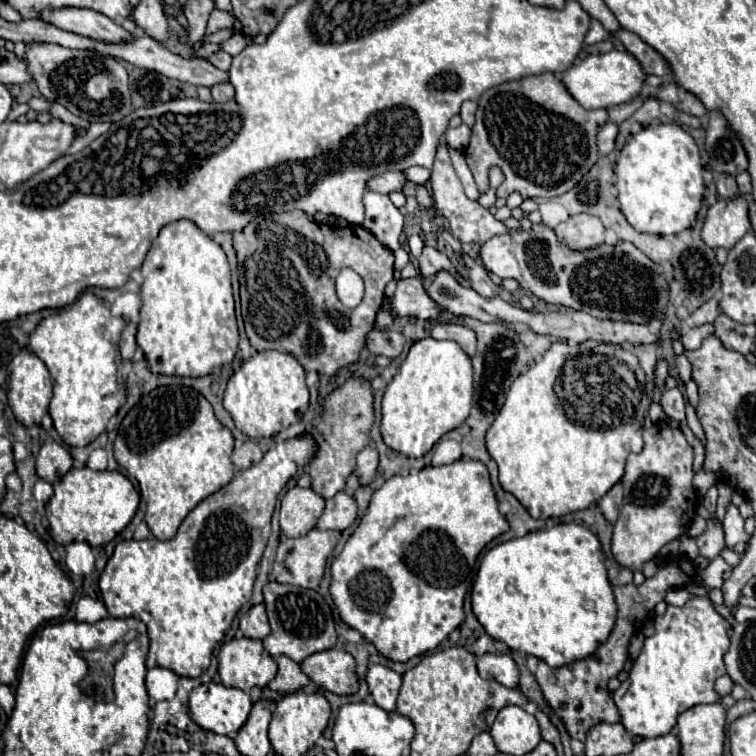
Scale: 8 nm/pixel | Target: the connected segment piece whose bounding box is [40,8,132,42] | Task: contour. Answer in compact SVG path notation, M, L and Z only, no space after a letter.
M60 8L60 10L42 10L40 20L54 24L56 28L88 36L92 40L104 42L124 42L132 36L112 22L108 16L88 10L88 8Z

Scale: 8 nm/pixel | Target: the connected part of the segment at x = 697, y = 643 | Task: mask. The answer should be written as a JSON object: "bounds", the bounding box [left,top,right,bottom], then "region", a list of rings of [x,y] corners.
{"bounds":[614,596,732,738],"region":[[[692,596],[680,608],[668,606],[654,622],[656,634],[646,638],[628,678],[614,692],[614,702],[620,710],[624,728],[642,738],[668,734],[676,724],[676,718],[696,704],[720,702],[720,696],[714,692],[714,680],[726,674],[724,654],[732,632],[730,622],[702,596]]]}

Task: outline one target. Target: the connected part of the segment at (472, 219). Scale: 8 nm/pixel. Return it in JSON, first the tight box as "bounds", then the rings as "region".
{"bounds":[430,146,508,242],"region":[[[440,146],[436,152],[436,160],[434,160],[434,168],[432,168],[432,176],[430,176],[430,186],[432,186],[432,196],[436,202],[436,210],[450,222],[450,232],[460,240],[460,242],[486,242],[488,238],[496,236],[496,234],[504,234],[508,228],[496,220],[486,208],[482,208],[476,200],[470,200],[464,194],[462,182],[456,176],[450,156],[448,156],[448,148]]]}

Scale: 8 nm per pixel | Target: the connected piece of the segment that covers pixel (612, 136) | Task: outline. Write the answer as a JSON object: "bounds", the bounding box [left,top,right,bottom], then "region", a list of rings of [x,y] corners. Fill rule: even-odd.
{"bounds":[598,122,618,154],"region":[[[608,122],[608,124],[604,124],[600,128],[600,132],[598,132],[598,148],[600,148],[600,154],[610,154],[614,150],[616,136],[618,136],[618,124]]]}

